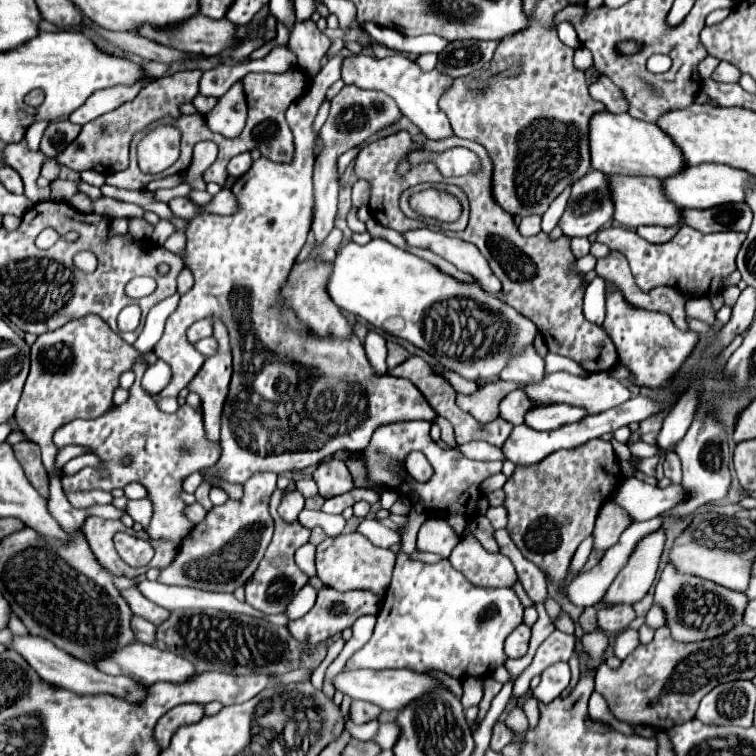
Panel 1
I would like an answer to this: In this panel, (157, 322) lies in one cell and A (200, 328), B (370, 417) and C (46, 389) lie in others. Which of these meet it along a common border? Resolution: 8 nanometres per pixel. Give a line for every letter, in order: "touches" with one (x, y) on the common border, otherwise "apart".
A: apart
B: touches (165, 322)
C: touches (140, 351)

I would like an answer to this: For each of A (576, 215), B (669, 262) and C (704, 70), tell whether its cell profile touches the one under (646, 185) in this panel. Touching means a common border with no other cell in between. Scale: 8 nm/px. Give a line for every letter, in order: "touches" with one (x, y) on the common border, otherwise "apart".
A: touches (609, 198)
B: touches (625, 226)
C: apart

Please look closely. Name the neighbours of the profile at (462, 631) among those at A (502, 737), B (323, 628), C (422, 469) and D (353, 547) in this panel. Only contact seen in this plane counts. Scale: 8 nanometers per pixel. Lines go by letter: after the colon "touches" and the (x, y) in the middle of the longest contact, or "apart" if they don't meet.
A: apart
B: touches (381, 605)
C: apart
D: touches (391, 575)

